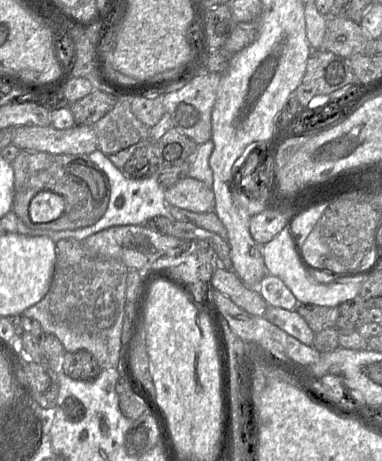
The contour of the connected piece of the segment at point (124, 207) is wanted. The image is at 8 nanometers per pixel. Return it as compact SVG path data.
M99 149L89 154L90 160L100 167L107 175L110 182L110 198L108 208L101 219L92 226L80 228L76 230L33 230L28 228L19 218L17 218L17 232L27 236L47 236L57 243L61 239L72 238L83 241L100 231L113 226L125 225L143 225L146 221L154 217L165 216L173 218L171 213L165 207L164 187L161 185L157 176L150 176L143 179L131 179L125 176L123 171L117 168L109 158Z

